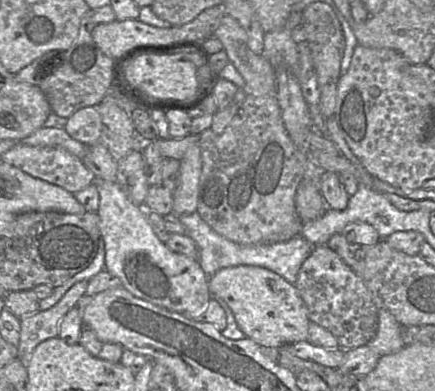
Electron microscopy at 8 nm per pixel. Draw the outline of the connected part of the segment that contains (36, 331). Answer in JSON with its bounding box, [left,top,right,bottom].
[17,281,87,367]

